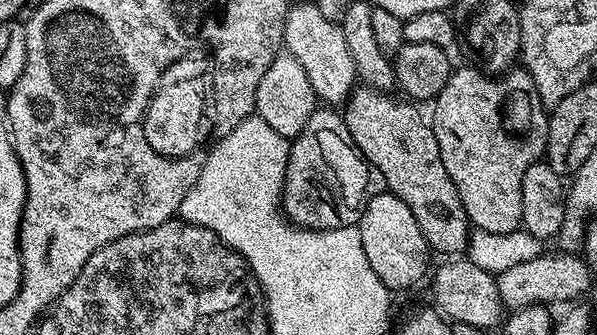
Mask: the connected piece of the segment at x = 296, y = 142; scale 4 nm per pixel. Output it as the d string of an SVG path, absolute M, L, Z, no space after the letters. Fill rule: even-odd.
M330 107L315 108L312 119L308 119L308 123L304 127L304 131L300 131L300 135L293 138L290 147L290 162L286 168L286 181L282 184L282 207L281 210L287 221L303 228L303 229L339 229L340 227L348 227L349 225L357 225L362 220L362 211L366 207L368 200L368 192L366 188L370 185L370 173L372 177L372 169L368 164L362 152L356 147L356 143L352 139L352 135L346 126L346 118L341 112L335 111Z

